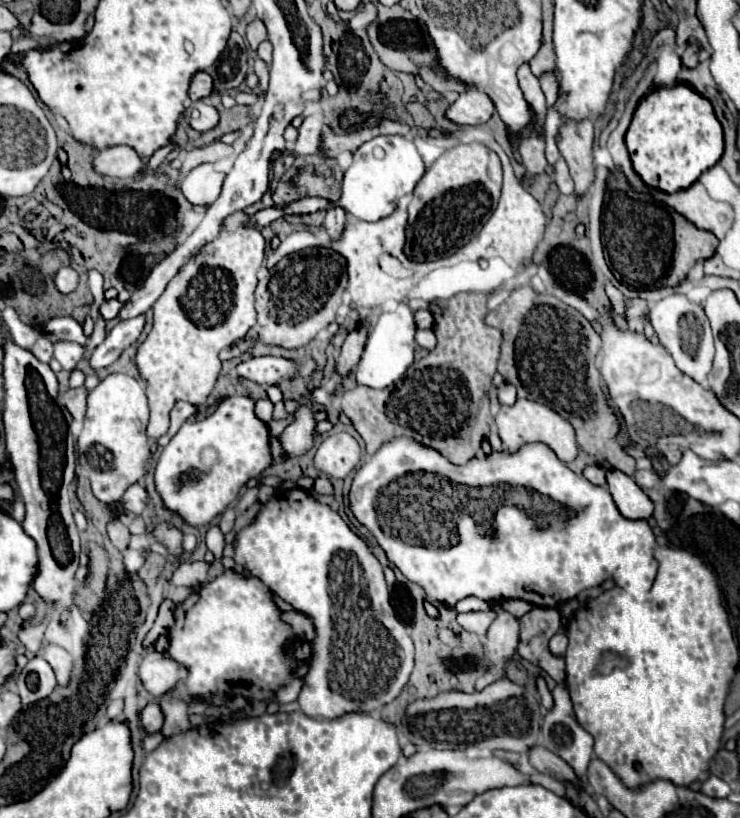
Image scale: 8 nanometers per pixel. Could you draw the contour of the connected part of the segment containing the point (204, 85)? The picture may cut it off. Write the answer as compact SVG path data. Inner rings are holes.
M196 72L190 80L190 90L188 90L190 100L200 100L210 94L212 94L212 78L206 72Z

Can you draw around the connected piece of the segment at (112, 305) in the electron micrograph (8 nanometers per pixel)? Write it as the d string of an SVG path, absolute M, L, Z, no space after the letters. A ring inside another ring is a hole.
M116 298L114 300L104 300L104 304L100 306L100 314L104 316L104 320L112 320L112 318L118 316L120 308L122 308L120 300L116 300Z

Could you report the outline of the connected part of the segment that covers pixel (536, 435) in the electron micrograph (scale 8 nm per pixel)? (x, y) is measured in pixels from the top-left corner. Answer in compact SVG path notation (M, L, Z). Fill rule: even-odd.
M518 400L514 406L502 406L496 416L496 426L504 442L504 448L510 452L516 452L526 442L544 442L556 452L556 456L562 462L572 462L578 456L572 424L566 418L562 418L558 412L554 412L552 408L538 404L534 400Z

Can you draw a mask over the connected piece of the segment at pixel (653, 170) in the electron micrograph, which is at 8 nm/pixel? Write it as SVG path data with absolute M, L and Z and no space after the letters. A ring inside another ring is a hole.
M676 82L670 88L654 88L638 102L626 132L626 146L634 170L648 186L678 192L694 184L704 170L720 160L724 152L724 132L712 102L692 86Z

